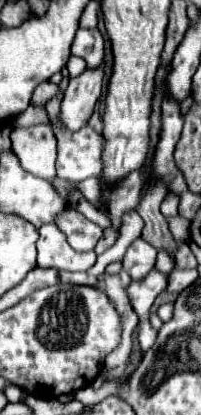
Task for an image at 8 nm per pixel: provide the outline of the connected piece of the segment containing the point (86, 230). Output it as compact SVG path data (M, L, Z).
M67 207L59 217L57 217L57 227L67 235L69 245L75 251L93 251L97 241L103 235L103 229L89 219L85 219L79 211L73 207Z

